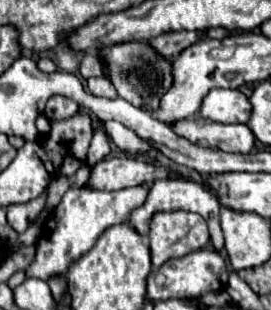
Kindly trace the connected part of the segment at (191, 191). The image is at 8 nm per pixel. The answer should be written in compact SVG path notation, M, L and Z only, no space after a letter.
M166 177L166 179L158 179L154 181L150 193L148 193L148 199L142 207L138 207L138 211L132 211L128 223L142 235L148 233L148 223L150 223L150 217L158 211L176 211L176 209L184 209L184 211L194 211L198 215L202 215L208 223L208 229L210 229L210 241L214 245L216 251L222 251L224 249L224 237L222 237L222 229L220 229L220 201L218 197L208 191L204 185L192 181L192 179L186 179L186 177Z

